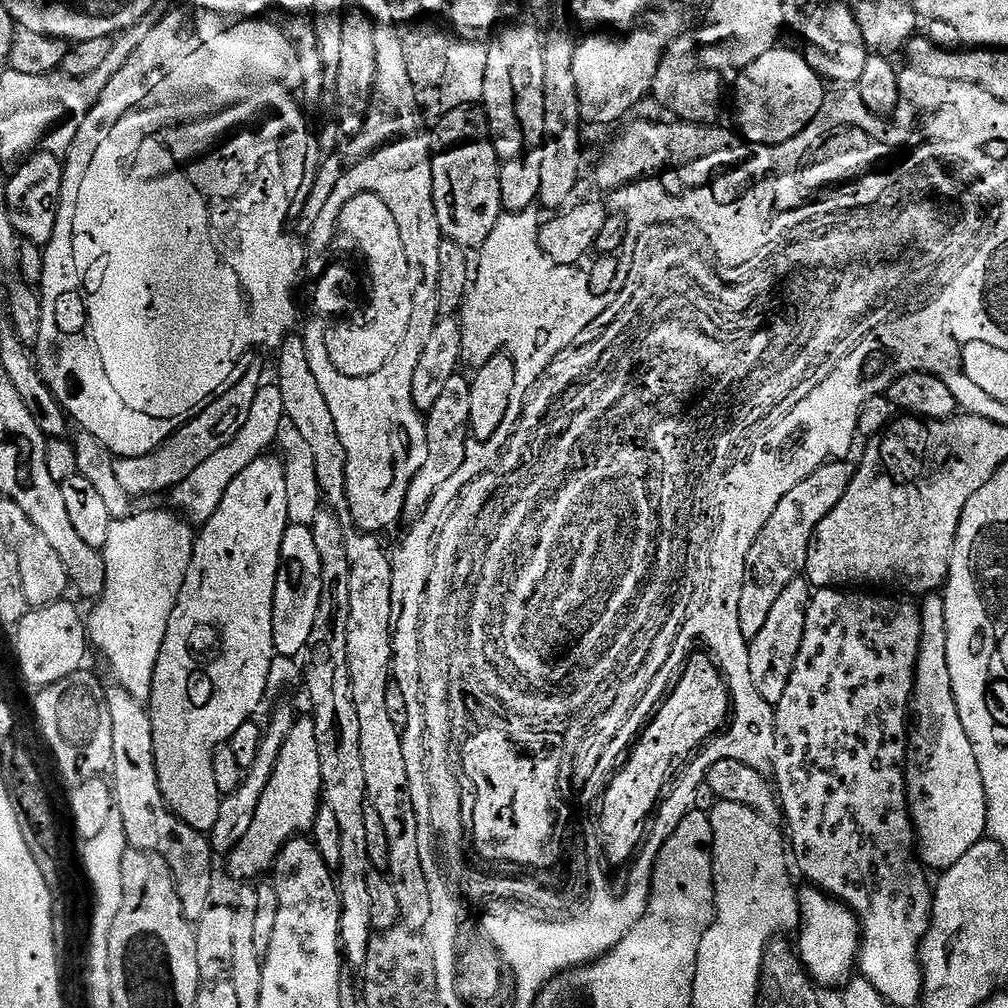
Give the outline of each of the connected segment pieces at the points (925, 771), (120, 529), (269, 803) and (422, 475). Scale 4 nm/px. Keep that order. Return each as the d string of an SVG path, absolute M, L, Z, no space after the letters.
M928 594L919 601L920 650L916 663L916 678L912 687L910 705L910 735L906 779L908 781L908 812L916 829L918 855L925 869L943 870L954 866L988 831L988 799L982 782L982 770L978 770L978 758L974 758L974 746L966 738L962 718L958 718L958 702L954 702L954 686L950 682L950 662L946 660L946 606L940 594Z
M137 511L131 516L127 516L125 520L113 520L110 526L110 534L106 534L106 546L102 550L104 557L104 569L106 570L106 578L104 579L104 592L95 601L96 609L92 612L92 620L87 621L86 627L90 633L90 644L93 649L96 648L104 655L106 663L112 667L112 676L119 687L126 689L138 701L148 702L152 699L152 679L154 678L154 670L158 662L158 654L162 650L162 642L166 638L166 630L170 622L170 614L174 610L174 606L178 602L178 594L182 590L182 582L186 578L186 570L190 566L190 558L192 551L196 545L196 536L194 535L193 525L187 520L181 518L175 511L168 512L140 512Z
M297 719L292 733L278 754L274 774L270 774L270 782L266 790L262 790L262 802L258 802L258 810L254 810L254 822L250 822L250 831L226 857L229 874L236 880L244 880L240 882L252 882L259 872L264 872L267 868L269 871L275 865L277 854L288 841L311 833L316 812L322 803L323 787L316 728L311 719Z
M453 378L446 382L438 402L426 413L426 427L422 437L422 444L428 447L428 453L423 453L419 461L414 478L410 482L410 490L406 490L404 503L405 521L417 520L430 506L430 498L434 498L438 486L456 474L466 457L466 448L470 439L470 390L471 379Z

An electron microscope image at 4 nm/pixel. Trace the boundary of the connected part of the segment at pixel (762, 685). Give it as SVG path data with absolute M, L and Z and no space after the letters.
M803 579L795 580L789 588L782 590L778 602L774 602L774 610L770 610L770 618L766 618L766 626L762 626L762 631L749 643L750 678L754 678L755 689L762 698L773 706L780 704L786 694L802 638L806 634L809 599L809 585Z

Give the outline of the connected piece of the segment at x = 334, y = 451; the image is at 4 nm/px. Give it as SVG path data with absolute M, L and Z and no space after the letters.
M297 334L289 335L280 345L280 365L276 372L280 375L278 385L282 392L285 406L285 417L294 426L298 426L302 438L306 438L310 450L314 453L314 474L318 478L320 495L323 503L337 512L337 517L348 516L348 495L346 494L346 452L342 450L342 440L338 438L338 430L334 426L334 414L330 414L330 406L326 406L326 398L322 398L322 390L318 386L318 378L314 378L314 370L310 370L308 344Z

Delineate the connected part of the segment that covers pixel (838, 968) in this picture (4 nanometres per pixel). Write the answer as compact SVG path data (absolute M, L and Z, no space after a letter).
M815 886L801 887L798 895L800 898L798 929L800 961L821 989L836 987L839 989L853 979L854 969L858 964L862 935L859 919L847 904L829 896L827 892Z

